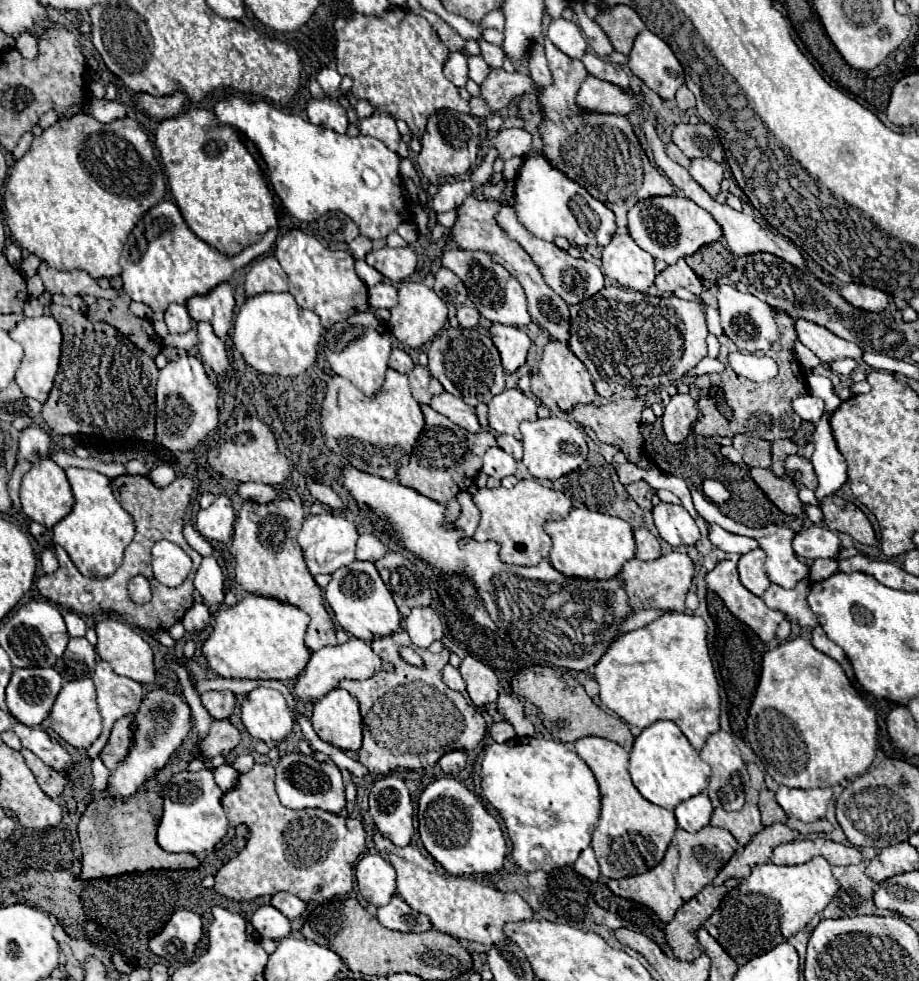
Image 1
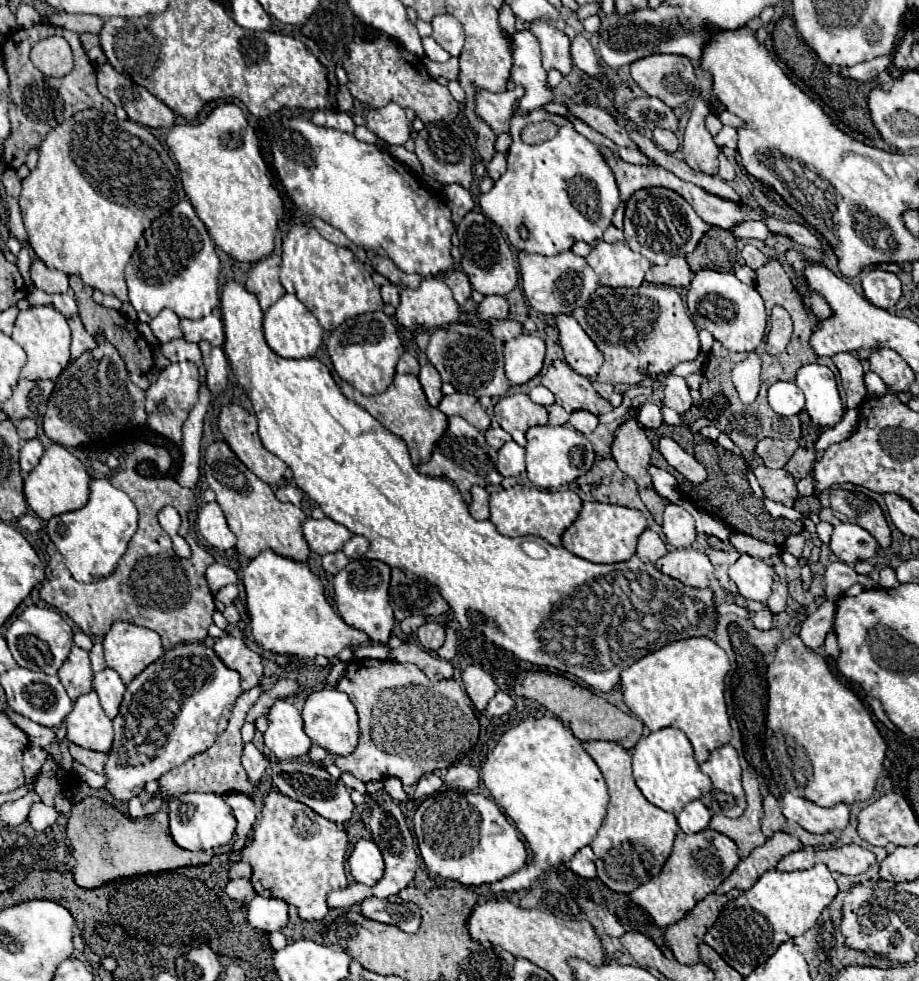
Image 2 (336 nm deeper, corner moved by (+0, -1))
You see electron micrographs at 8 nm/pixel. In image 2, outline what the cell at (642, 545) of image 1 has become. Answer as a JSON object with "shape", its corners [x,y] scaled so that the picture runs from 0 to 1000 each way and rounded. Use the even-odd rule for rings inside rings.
{"shape":[[[701,540],[694,548],[694,563],[692,567],[703,573],[703,575],[712,575],[716,569],[720,569],[725,565],[725,555],[720,552],[720,548],[709,542],[709,540]]]}

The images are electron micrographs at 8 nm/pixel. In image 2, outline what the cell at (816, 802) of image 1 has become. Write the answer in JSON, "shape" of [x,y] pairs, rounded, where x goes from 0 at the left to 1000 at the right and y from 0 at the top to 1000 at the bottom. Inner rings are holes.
{"shape":[[[855,807],[851,811],[851,830],[860,838],[871,840],[879,848],[897,850],[897,848],[916,846],[923,840],[925,826],[921,820],[894,824],[877,813],[868,813],[868,811],[862,811],[860,807]]]}

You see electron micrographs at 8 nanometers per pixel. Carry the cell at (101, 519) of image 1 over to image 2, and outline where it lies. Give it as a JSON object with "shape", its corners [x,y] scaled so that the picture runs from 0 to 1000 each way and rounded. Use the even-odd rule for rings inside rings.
{"shape":[[[118,487],[98,489],[98,510],[91,518],[52,530],[52,546],[70,567],[70,575],[85,593],[109,593],[124,585],[141,548],[150,540],[150,520],[137,502],[124,497]]]}

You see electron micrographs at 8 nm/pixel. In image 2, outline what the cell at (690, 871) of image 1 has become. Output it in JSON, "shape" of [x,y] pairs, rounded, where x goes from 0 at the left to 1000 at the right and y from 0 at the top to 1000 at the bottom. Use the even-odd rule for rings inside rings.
{"shape":[[[773,844],[760,850],[742,850],[742,846],[738,846],[731,871],[718,887],[718,891],[712,893],[707,899],[694,903],[690,909],[686,909],[686,915],[694,924],[699,924],[716,944],[725,946],[744,936],[744,932],[751,930],[757,924],[757,919],[762,919],[768,911],[777,909],[779,903],[788,895],[792,895],[792,891],[801,885],[803,879],[803,862],[792,852]]]}

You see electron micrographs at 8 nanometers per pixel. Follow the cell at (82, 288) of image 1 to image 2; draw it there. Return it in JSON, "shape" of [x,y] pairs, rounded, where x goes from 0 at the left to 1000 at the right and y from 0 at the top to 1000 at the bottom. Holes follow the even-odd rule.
{"shape":[[[37,265],[35,273],[35,287],[39,294],[52,298],[52,300],[61,300],[61,298],[72,298],[74,296],[74,281],[63,277],[63,275],[54,275],[48,271],[48,267]]]}

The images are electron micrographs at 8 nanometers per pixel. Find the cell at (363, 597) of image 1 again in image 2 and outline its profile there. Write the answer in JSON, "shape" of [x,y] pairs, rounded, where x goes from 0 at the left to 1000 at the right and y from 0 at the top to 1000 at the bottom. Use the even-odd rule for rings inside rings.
{"shape":[[[383,571],[379,577],[366,585],[363,589],[363,612],[372,632],[400,646],[405,654],[420,656],[424,644],[429,640],[431,631],[429,624],[422,616],[422,595],[424,595],[424,577],[413,571]]]}

